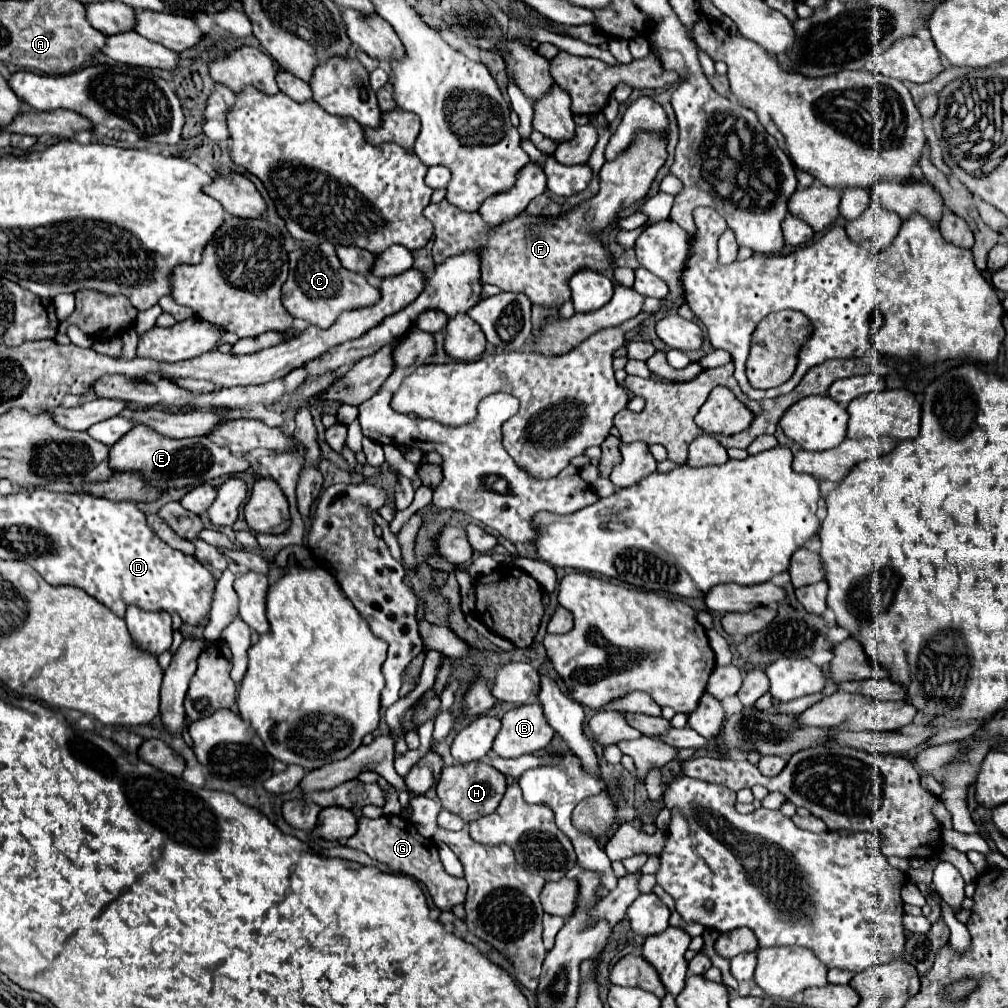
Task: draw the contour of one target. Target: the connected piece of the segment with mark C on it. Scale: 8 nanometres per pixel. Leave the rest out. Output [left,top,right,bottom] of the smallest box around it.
[282,244,380,328]

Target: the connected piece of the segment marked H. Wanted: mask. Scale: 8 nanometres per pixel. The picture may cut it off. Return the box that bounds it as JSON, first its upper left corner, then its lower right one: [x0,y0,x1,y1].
[436,762,506,822]

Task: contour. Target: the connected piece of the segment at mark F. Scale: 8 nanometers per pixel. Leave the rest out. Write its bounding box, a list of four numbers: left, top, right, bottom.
[424,132,666,308]

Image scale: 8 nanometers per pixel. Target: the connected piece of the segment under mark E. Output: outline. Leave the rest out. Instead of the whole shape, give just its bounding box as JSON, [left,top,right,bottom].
[108,424,250,490]

